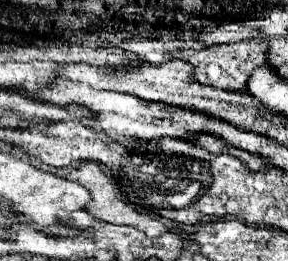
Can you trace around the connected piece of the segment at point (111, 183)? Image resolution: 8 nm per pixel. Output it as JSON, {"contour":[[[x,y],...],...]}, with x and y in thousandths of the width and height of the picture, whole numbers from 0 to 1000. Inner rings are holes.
{"contour":[[[299,621],[299,628],[271,636],[264,651],[250,651],[229,682],[250,690],[250,697],[285,705],[285,713],[313,736],[313,774],[306,774],[306,789],[299,789],[299,812],[306,812],[313,828],[326,828],[326,835],[340,835],[340,843],[361,843],[361,851],[382,851],[382,858],[410,858],[410,866],[479,874],[479,881],[500,889],[507,904],[556,904],[556,897],[569,897],[569,889],[583,881],[556,843],[521,835],[521,828],[507,828],[507,820],[486,820],[486,812],[472,812],[465,797],[451,797],[444,782],[431,782],[431,774],[417,766],[417,751],[396,743],[396,736],[417,736],[417,728],[410,728],[410,705],[403,705],[403,682],[396,682],[389,667],[375,667],[368,651],[354,651],[340,628]]]}

